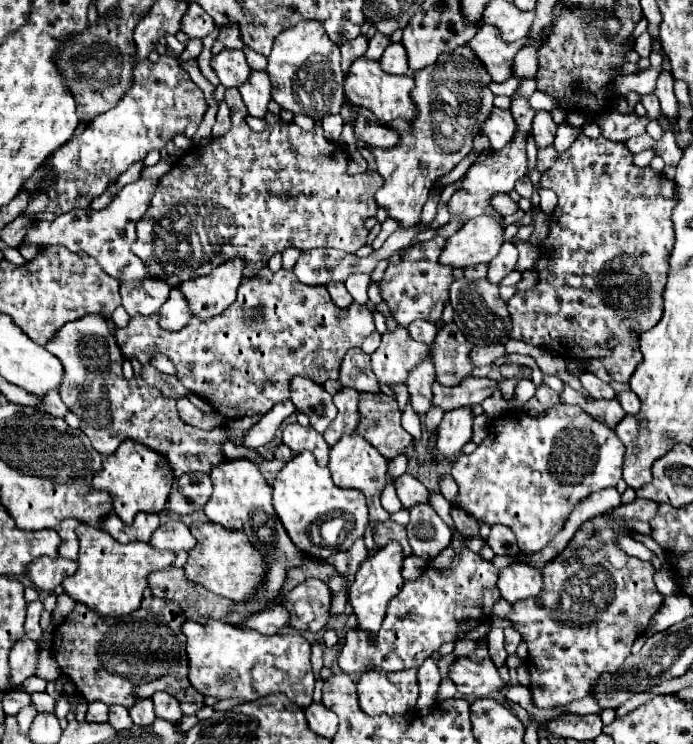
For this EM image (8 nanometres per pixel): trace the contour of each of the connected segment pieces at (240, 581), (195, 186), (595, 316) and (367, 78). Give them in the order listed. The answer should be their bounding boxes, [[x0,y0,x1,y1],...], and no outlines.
[[184,522,266,600],[132,88,382,288],[508,134,677,382],[344,58,416,124]]

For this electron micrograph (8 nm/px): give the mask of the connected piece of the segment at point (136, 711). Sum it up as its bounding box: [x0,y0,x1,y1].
[130,700,156,726]

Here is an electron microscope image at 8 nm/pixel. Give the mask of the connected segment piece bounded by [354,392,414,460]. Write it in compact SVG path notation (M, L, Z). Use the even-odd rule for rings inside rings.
M382 392L372 398L360 400L360 428L354 434L364 436L384 458L392 460L406 448L410 448L412 436L400 426L402 410L398 408L396 398L390 398Z

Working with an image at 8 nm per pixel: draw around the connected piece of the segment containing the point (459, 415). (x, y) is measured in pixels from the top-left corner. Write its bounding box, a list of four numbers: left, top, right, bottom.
[436,408,474,456]

